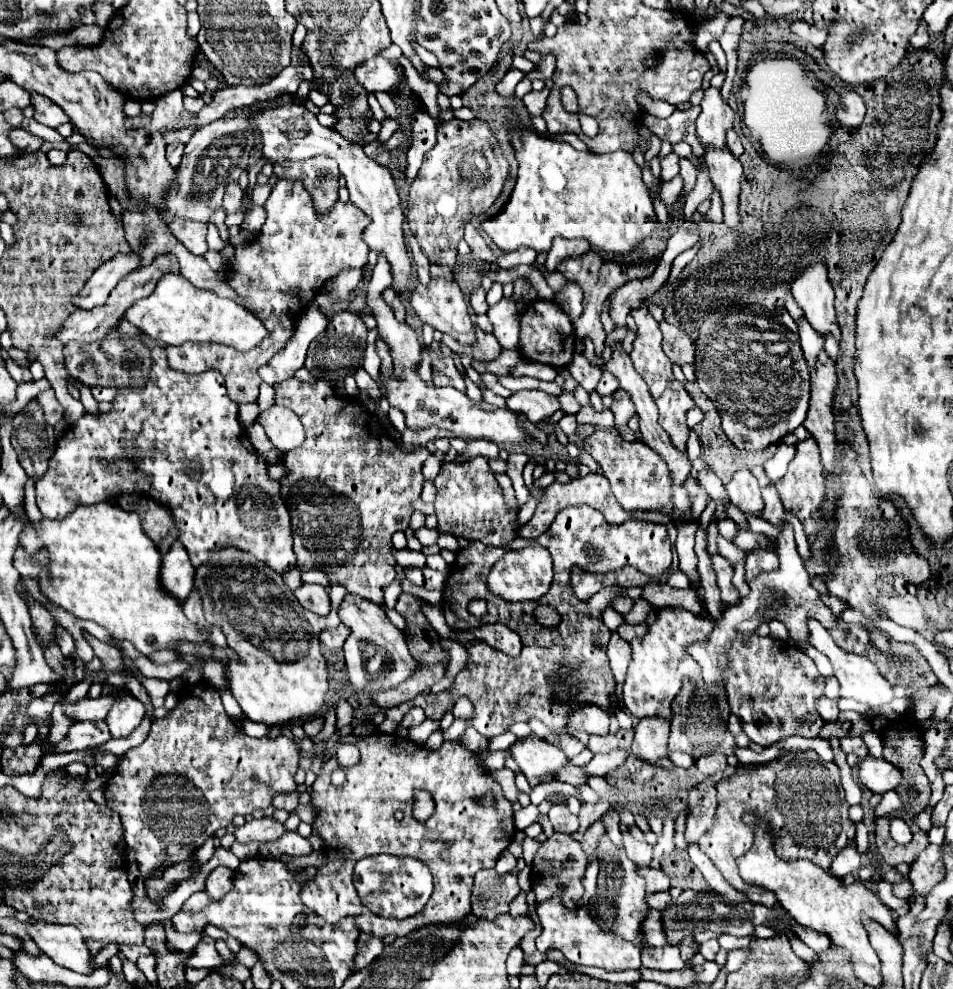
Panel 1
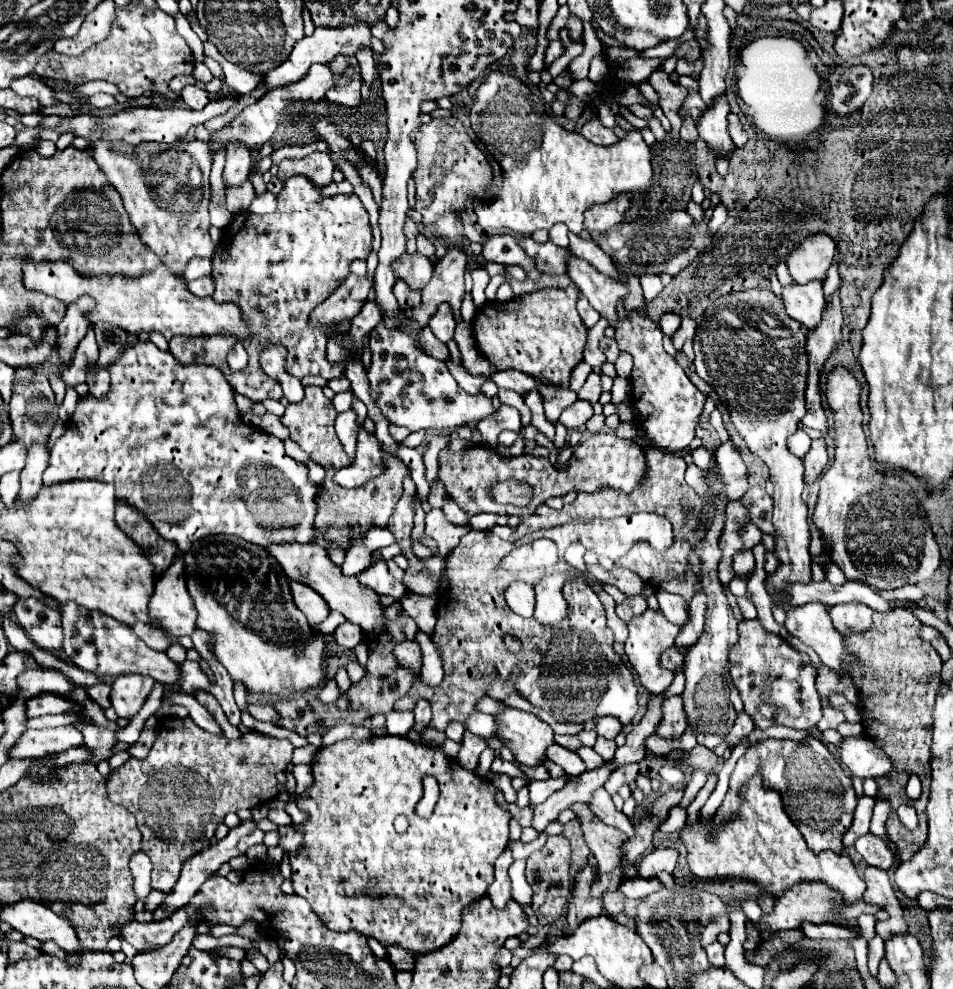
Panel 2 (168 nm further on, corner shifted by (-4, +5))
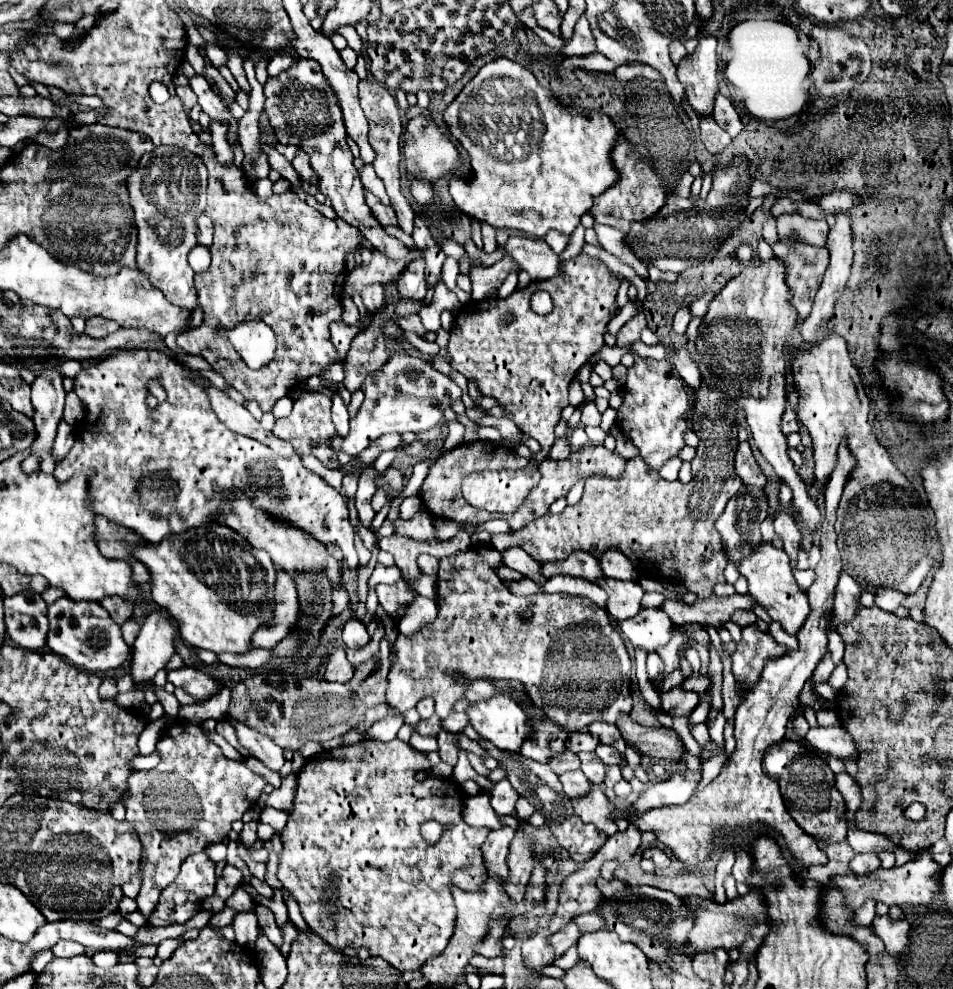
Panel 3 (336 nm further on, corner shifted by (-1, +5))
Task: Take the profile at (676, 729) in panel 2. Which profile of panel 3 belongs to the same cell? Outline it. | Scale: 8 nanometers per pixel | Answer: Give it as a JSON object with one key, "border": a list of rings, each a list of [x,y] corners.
{"border":[[[681,684],[661,694],[661,706],[669,716],[689,716],[699,702],[699,694],[685,690]]]}

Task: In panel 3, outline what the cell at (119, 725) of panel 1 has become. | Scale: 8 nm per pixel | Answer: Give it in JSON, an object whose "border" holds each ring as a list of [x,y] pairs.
{"border":[[[157,608],[151,616],[147,616],[133,644],[131,676],[135,682],[147,682],[165,668],[169,658],[175,654],[175,634],[177,628],[171,624],[171,618],[163,608]]]}

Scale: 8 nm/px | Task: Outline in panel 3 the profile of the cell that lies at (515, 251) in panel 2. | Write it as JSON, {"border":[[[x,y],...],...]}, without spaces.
{"border":[[[483,222],[483,250],[485,252],[495,252],[495,246],[497,246],[497,240],[495,240],[495,228],[489,226],[487,222]]]}

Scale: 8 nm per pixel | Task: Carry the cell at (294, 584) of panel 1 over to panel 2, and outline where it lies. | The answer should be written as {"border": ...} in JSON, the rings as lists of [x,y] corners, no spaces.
{"border":[[[272,544],[268,548],[268,552],[280,562],[284,574],[290,580],[296,582],[304,582],[306,586],[314,588],[330,606],[330,610],[340,612],[346,620],[358,624],[362,628],[362,636],[364,642],[368,642],[370,646],[376,646],[380,640],[380,634],[386,630],[386,618],[384,618],[384,606],[380,604],[380,596],[368,588],[362,586],[356,580],[350,580],[342,574],[340,566],[332,564],[330,558],[326,556],[326,550],[318,544]]]}

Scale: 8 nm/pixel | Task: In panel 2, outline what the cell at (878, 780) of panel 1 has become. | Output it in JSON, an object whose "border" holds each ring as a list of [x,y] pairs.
{"border":[[[856,736],[856,738],[844,738],[840,746],[840,760],[848,766],[850,774],[856,778],[886,778],[888,772],[894,770],[892,760],[888,754],[878,748],[868,736]]]}

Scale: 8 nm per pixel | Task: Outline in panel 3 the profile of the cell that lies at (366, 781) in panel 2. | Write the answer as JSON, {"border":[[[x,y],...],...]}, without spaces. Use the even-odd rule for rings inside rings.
{"border":[[[361,740],[353,746],[341,746],[335,750],[325,750],[319,756],[313,756],[305,768],[299,772],[299,786],[295,792],[295,806],[293,806],[293,814],[281,834],[281,842],[283,842],[283,850],[279,852],[279,870],[277,870],[277,878],[283,884],[285,890],[289,890],[289,894],[297,900],[301,914],[305,918],[305,922],[309,924],[309,928],[321,936],[333,950],[343,950],[343,948],[365,948],[371,956],[379,956],[385,962],[389,962],[393,968],[401,970],[401,972],[411,972],[411,970],[419,970],[427,958],[433,958],[437,954],[441,954],[453,934],[453,926],[455,926],[455,906],[453,906],[453,896],[451,896],[451,886],[459,886],[463,890],[475,892],[483,886],[485,878],[487,878],[487,870],[483,866],[483,852],[481,852],[481,844],[485,842],[489,828],[473,828],[469,824],[465,824],[463,820],[463,796],[459,794],[459,786],[457,784],[449,784],[451,780],[439,780],[439,778],[427,778],[425,782],[417,782],[415,780],[415,772],[417,770],[427,770],[429,762],[427,758],[417,752],[415,748],[411,748],[409,744],[401,742],[401,740],[391,740],[391,742],[377,742],[377,740]],[[425,820],[437,820],[445,826],[445,834],[443,838],[435,844],[429,846],[419,828]],[[399,822],[405,824],[405,828],[399,828]]]}

